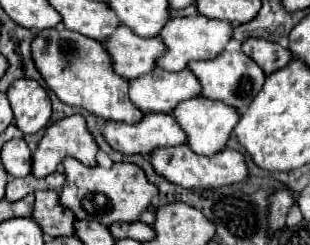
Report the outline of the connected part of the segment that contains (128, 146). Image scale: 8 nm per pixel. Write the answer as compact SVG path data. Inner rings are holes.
M158 112L144 114L144 120L140 120L140 124L104 122L102 136L114 150L142 156L160 146L180 146L186 142L186 134L176 124L174 116Z

